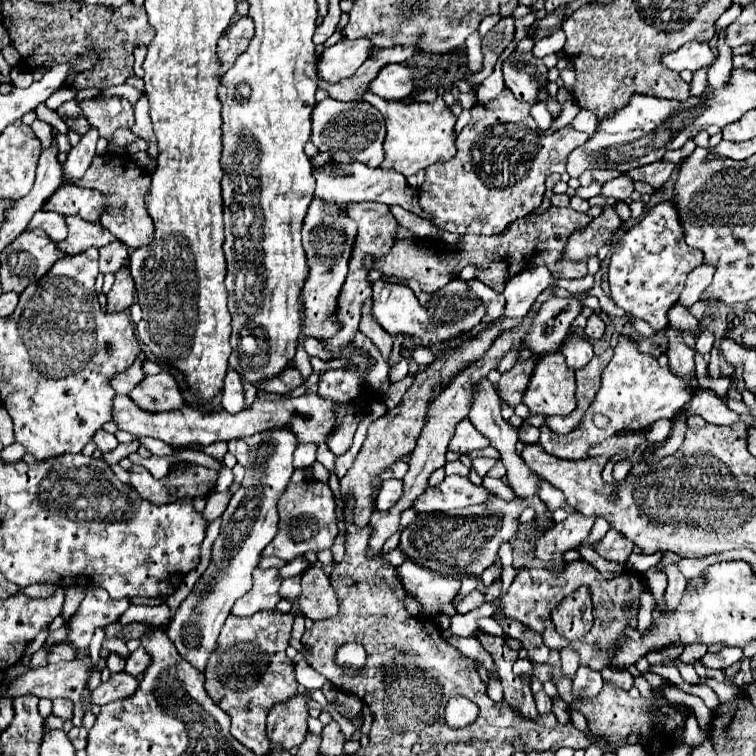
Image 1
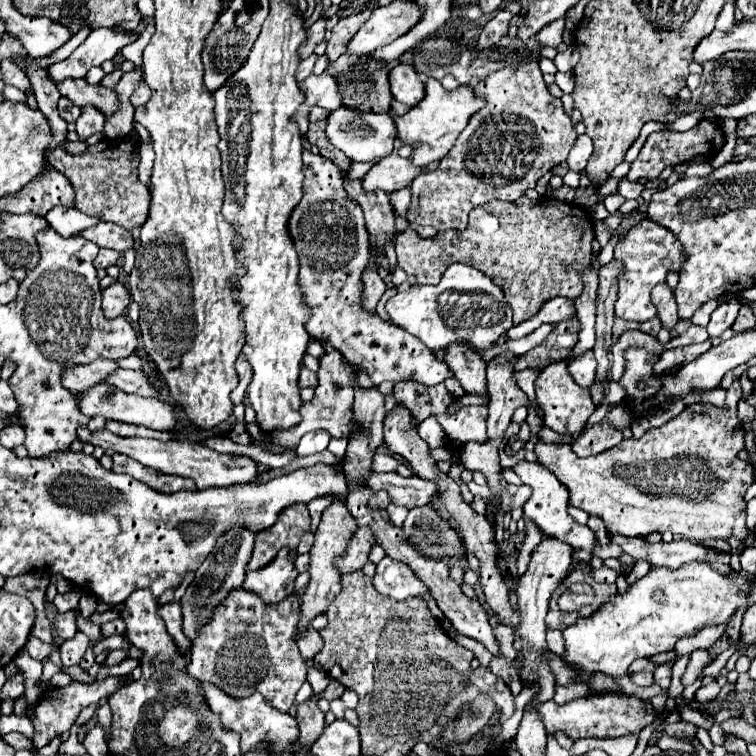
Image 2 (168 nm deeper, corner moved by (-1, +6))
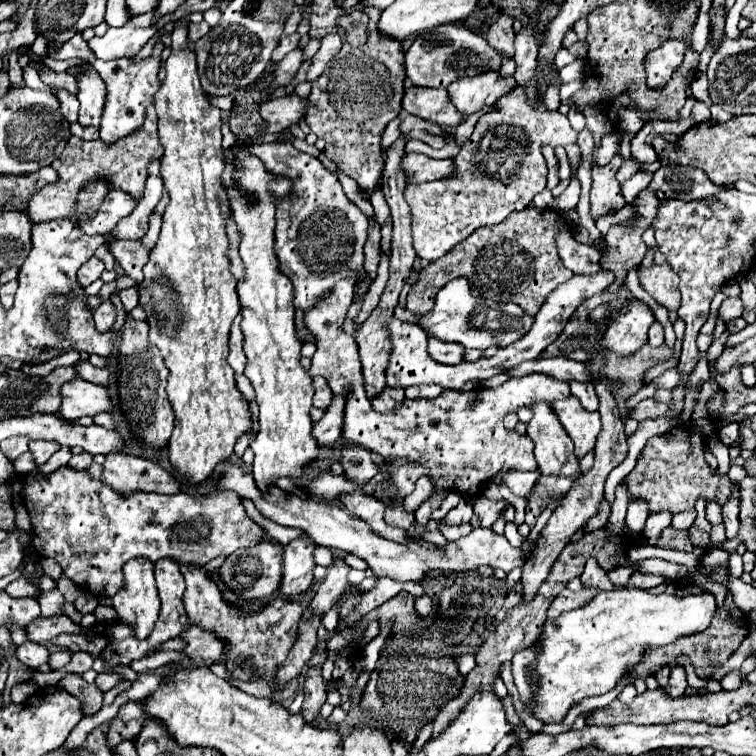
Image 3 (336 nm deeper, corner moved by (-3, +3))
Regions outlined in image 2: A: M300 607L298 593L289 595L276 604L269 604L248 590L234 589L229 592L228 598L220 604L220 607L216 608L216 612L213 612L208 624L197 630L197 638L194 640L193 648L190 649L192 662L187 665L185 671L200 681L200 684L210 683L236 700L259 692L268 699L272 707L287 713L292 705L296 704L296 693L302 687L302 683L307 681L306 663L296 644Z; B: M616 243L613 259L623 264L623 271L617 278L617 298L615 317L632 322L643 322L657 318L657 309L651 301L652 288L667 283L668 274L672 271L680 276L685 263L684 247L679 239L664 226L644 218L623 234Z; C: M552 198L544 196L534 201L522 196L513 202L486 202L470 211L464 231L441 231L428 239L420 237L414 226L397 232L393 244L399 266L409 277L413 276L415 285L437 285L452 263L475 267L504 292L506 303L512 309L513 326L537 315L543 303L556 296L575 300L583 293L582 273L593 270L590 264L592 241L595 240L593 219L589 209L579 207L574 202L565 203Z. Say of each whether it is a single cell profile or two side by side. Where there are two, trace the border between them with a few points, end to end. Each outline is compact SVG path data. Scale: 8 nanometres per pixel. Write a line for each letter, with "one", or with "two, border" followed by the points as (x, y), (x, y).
A: one
B: one
C: one

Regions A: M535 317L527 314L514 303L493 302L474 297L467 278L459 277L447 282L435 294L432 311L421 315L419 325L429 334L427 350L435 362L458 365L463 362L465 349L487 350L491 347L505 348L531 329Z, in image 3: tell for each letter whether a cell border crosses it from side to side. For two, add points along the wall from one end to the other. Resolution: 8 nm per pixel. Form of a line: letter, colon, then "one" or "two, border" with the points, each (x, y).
A: two, border (430, 336), (434, 336), (442, 341), (458, 343), (464, 349)

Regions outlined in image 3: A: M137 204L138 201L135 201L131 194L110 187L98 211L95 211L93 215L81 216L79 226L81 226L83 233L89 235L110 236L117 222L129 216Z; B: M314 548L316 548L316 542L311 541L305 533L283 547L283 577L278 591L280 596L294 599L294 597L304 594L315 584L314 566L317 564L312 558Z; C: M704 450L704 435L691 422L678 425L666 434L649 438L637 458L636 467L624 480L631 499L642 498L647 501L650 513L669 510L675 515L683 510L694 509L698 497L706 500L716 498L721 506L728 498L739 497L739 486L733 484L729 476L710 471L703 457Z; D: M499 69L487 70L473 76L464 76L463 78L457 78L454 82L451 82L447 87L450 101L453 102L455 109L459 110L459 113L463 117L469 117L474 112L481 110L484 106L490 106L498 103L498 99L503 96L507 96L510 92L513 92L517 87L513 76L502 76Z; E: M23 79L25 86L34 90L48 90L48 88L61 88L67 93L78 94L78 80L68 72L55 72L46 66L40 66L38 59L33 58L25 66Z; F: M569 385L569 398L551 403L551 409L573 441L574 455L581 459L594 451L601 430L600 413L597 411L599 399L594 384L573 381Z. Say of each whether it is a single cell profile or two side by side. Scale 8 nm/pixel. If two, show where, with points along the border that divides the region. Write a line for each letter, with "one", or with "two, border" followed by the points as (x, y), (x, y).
A: one
B: one
C: one
D: one
E: two, border (27, 65), (31, 65), (41, 80), (51, 87)
F: two, border (570, 395), (573, 395), (586, 409), (596, 411)

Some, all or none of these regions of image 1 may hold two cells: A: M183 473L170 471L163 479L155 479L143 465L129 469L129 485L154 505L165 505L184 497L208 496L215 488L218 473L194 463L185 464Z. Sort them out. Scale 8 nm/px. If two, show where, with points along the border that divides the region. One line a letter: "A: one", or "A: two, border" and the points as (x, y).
A: one

